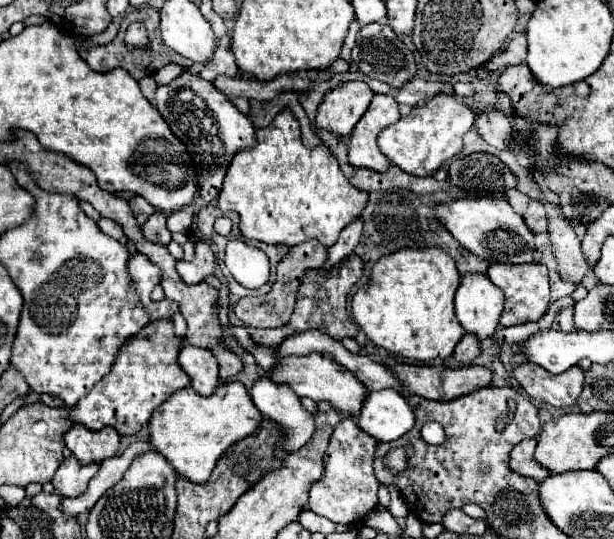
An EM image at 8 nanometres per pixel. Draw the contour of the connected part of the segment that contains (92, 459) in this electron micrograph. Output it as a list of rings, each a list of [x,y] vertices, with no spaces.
[[[75,425],[65,433],[67,449],[77,457],[81,465],[101,463],[115,457],[119,451],[119,433],[113,427],[103,427],[101,431],[91,431],[83,425]]]

